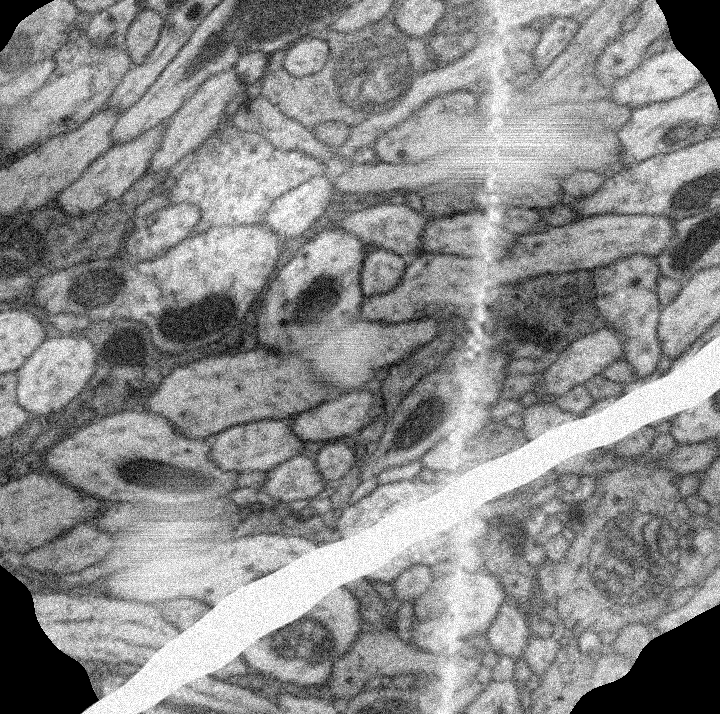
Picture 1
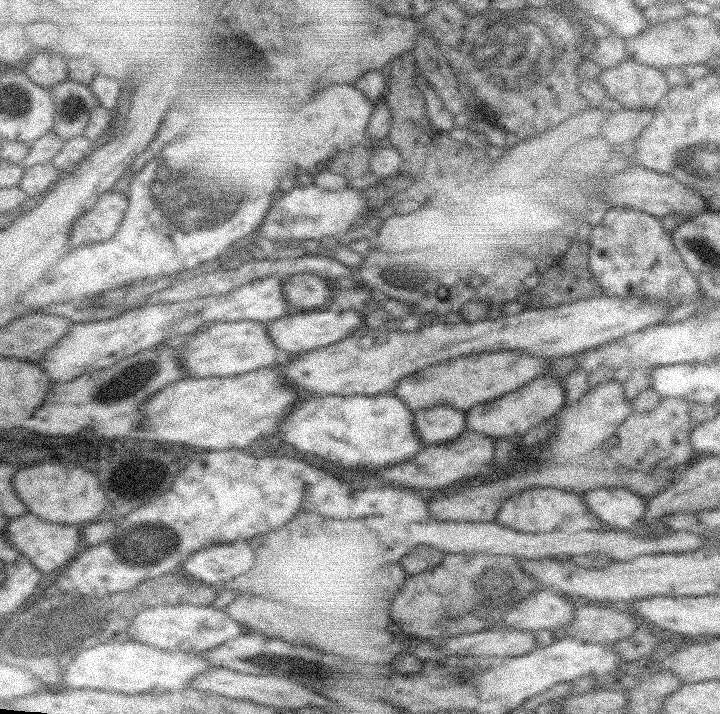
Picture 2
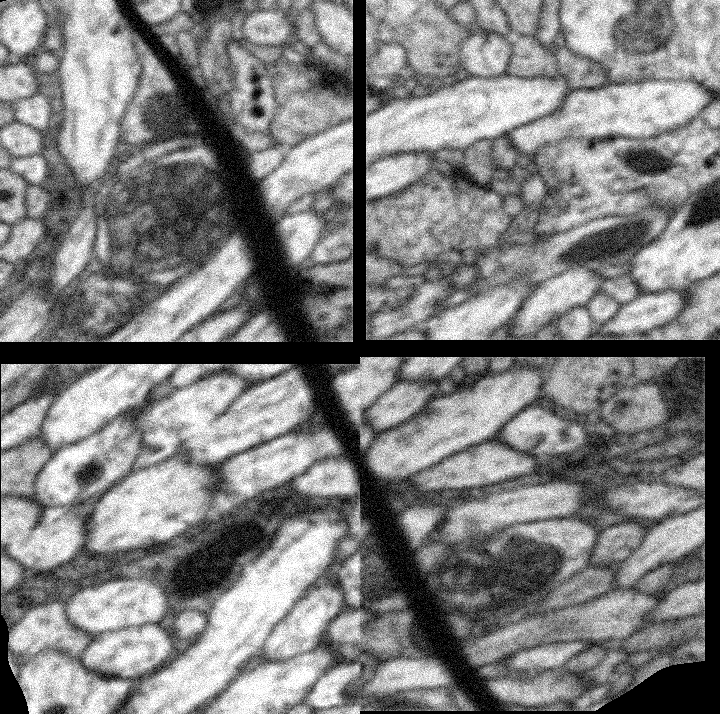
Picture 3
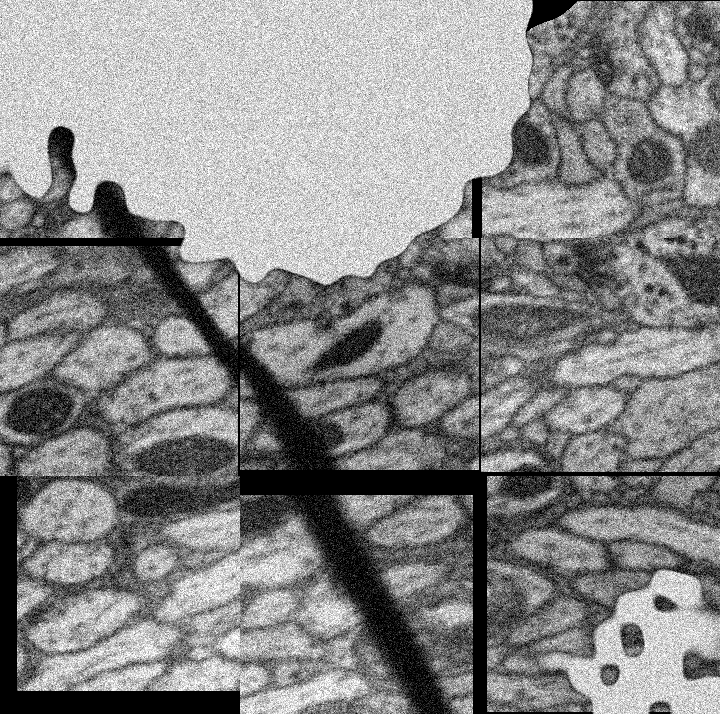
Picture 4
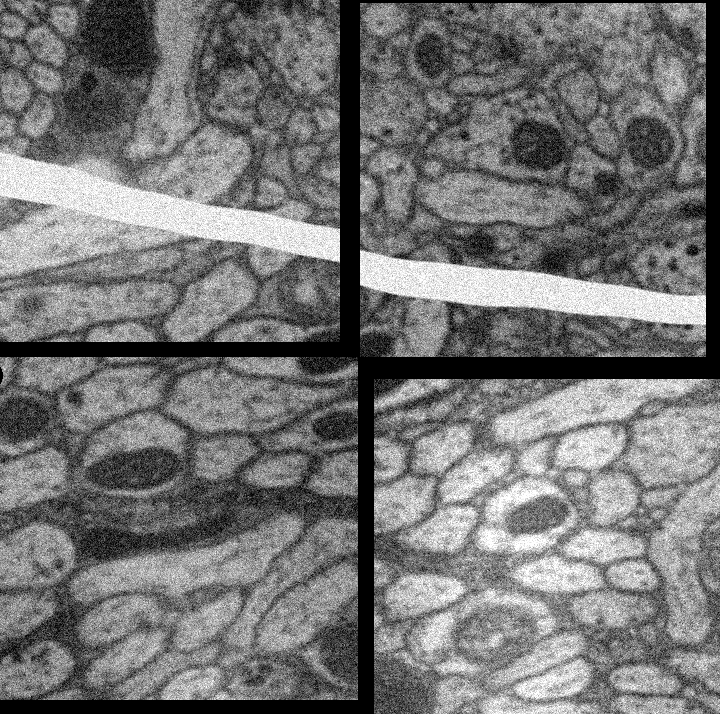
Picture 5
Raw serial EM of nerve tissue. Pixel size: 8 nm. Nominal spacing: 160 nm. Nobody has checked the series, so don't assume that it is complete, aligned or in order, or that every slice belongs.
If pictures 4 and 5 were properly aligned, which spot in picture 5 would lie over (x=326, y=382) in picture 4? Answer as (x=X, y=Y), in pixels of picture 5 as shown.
(x=351, y=376)

